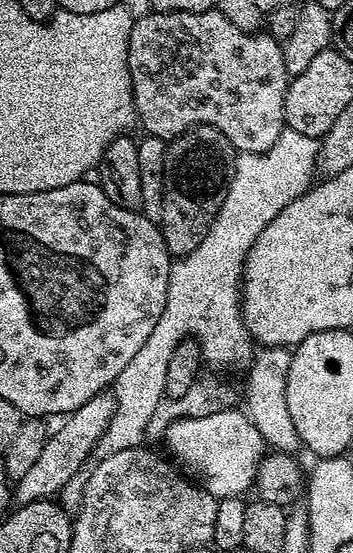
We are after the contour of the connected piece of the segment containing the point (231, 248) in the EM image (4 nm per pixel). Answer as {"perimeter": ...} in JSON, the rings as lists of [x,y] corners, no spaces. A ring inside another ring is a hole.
{"perimeter":[[[284,128],[283,134],[273,143],[273,147],[264,153],[239,153],[235,172],[231,174],[231,185],[227,189],[225,199],[221,203],[219,213],[215,216],[215,223],[209,227],[209,235],[201,242],[201,247],[189,255],[178,258],[172,264],[169,271],[169,291],[165,311],[161,319],[157,319],[157,327],[153,327],[153,335],[145,339],[141,351],[133,355],[129,367],[121,371],[113,386],[116,410],[113,411],[112,421],[104,435],[99,440],[98,452],[106,455],[125,451],[126,449],[138,449],[144,444],[146,424],[153,416],[160,400],[165,397],[165,371],[169,368],[169,359],[178,345],[188,339],[193,339],[203,352],[204,362],[208,366],[220,365],[223,369],[239,369],[251,364],[253,356],[253,338],[251,332],[243,322],[243,306],[241,304],[241,290],[243,287],[243,264],[247,253],[253,247],[253,243],[277,215],[293,199],[297,199],[302,193],[312,188],[311,176],[316,176],[317,162],[319,159],[320,142],[309,135],[301,135],[301,131],[293,131]]]}

